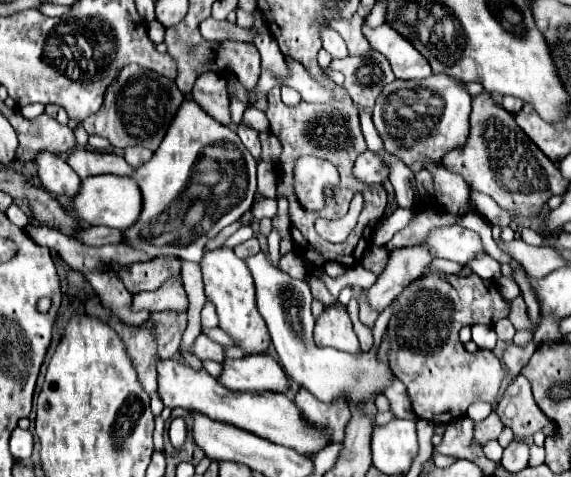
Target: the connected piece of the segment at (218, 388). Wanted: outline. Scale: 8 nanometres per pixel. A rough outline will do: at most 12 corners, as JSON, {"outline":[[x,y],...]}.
{"outline":[[157,361],[169,409],[199,411],[297,453],[331,431],[283,393],[237,393],[205,369]]}

